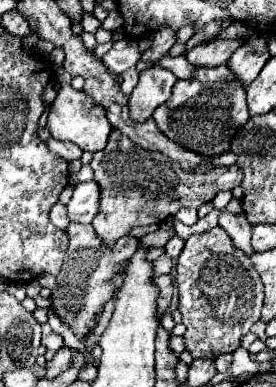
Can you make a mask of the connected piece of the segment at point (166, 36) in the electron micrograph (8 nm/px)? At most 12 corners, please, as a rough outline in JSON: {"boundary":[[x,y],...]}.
{"boundary":[[153,31],[141,59],[155,63],[173,47],[177,31]]}

